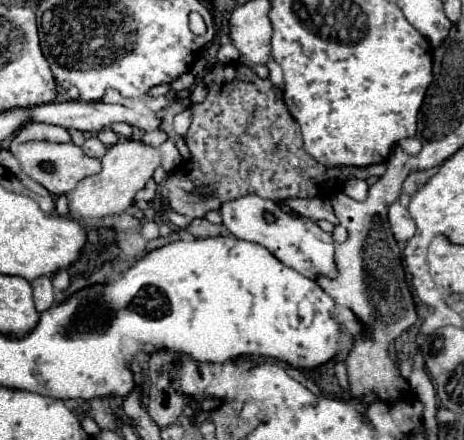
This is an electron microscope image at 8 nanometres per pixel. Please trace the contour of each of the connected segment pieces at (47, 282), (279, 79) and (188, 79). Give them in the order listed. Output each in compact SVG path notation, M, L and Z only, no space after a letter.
M37 277L33 283L33 301L35 301L35 307L37 311L45 311L53 305L53 285L51 285L51 279L49 277Z
M275 59L267 61L267 69L269 69L269 75L271 75L271 83L275 87L283 87L283 73L281 73L281 67L275 63Z
M186 72L173 81L170 86L175 89L176 92L180 92L188 89L194 82L195 76L191 72Z

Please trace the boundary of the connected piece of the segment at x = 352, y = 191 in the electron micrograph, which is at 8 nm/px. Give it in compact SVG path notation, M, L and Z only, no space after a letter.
M351 179L345 183L345 195L355 201L363 201L367 197L367 189L369 189L369 185L363 179Z

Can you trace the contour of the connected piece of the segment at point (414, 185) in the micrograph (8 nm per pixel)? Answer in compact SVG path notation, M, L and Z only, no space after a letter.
M439 166L411 173L403 182L403 192L411 196L419 187L422 187L433 175L437 173Z

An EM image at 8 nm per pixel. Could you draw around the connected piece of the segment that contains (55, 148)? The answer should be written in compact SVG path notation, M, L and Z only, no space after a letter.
M47 141L23 143L17 151L17 159L21 163L21 169L31 179L41 183L51 195L65 195L73 191L81 179L101 171L101 159L85 155L81 147L77 147L75 143L47 143Z

